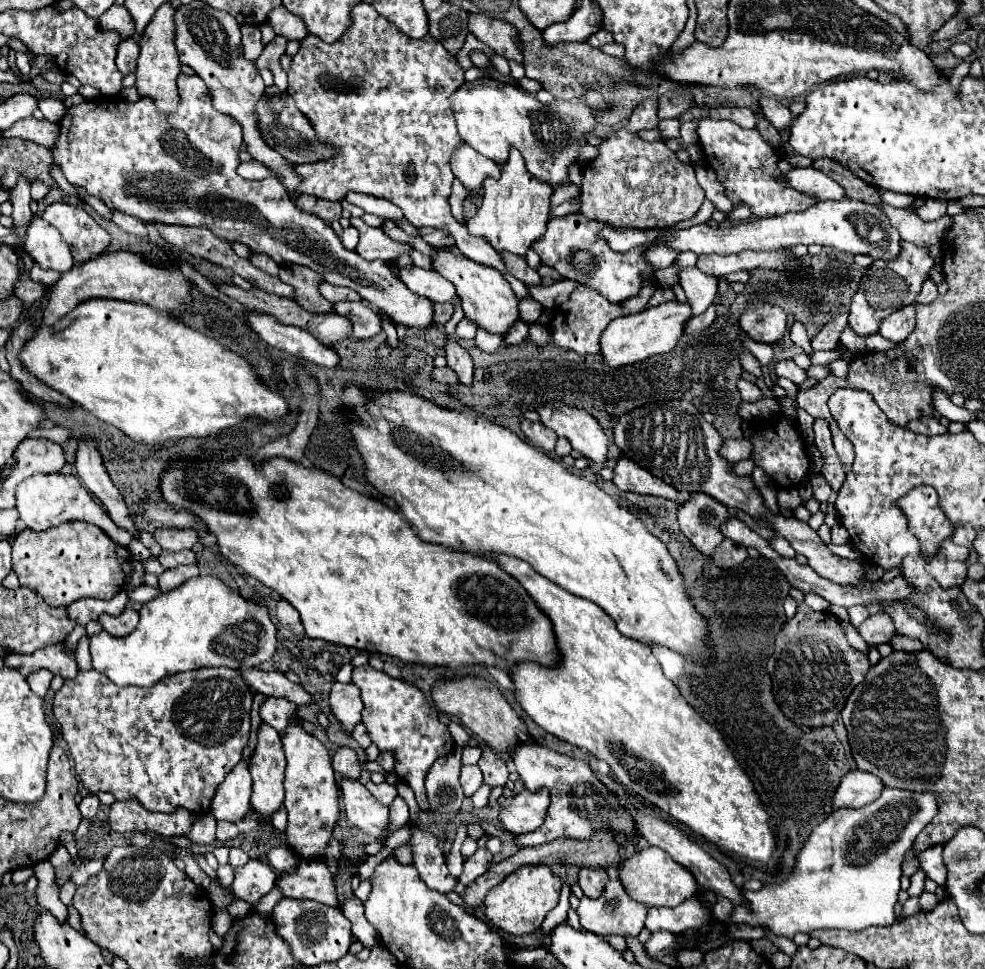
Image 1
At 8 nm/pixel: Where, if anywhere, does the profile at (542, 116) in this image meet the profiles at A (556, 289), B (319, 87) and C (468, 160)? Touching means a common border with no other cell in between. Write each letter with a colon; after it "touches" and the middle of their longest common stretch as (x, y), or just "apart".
A: apart
B: touches (453, 113)
C: touches (480, 152)

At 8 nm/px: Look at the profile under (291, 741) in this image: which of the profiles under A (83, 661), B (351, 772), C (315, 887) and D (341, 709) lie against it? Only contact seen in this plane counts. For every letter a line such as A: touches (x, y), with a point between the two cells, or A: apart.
A: apart
B: touches (332, 767)
C: touches (309, 858)
D: apart

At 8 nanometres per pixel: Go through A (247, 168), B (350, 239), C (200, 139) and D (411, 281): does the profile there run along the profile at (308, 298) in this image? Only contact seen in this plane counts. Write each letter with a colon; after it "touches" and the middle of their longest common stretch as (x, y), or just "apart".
A: apart
B: apart
C: touches (306, 267)
D: apart

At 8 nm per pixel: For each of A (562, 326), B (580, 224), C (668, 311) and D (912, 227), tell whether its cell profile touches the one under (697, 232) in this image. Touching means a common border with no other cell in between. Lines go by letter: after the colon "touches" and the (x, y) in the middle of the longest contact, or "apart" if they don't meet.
A: apart
B: touches (613, 249)
C: apart
D: touches (889, 221)

